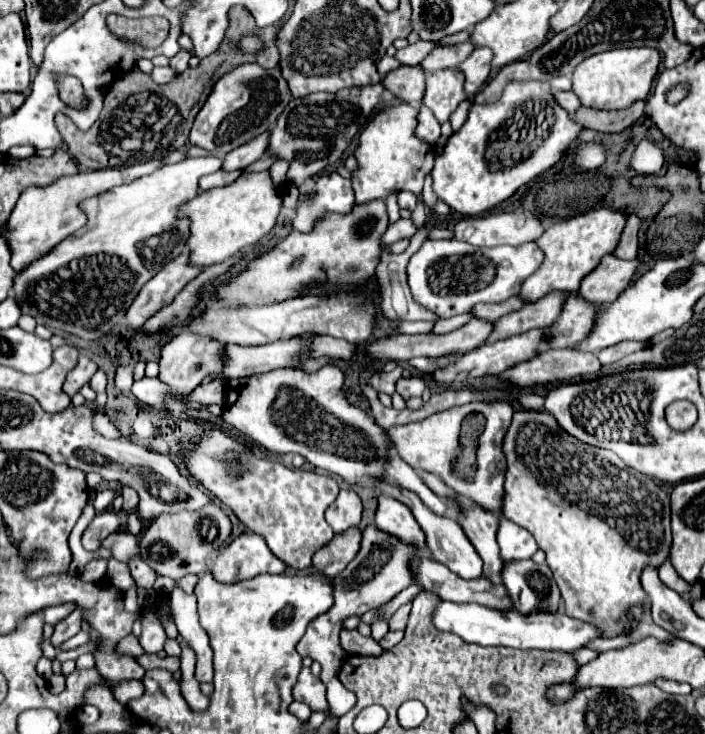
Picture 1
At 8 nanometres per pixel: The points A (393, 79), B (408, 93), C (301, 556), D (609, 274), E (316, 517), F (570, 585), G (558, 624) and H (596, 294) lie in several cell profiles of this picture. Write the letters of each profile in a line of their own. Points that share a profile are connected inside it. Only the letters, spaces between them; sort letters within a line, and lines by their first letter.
A B
C E
D H
F
G

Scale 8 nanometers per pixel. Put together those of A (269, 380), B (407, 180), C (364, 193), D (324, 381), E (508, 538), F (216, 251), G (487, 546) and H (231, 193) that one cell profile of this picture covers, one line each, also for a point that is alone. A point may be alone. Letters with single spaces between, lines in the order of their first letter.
A D
B C
E
F H
G

